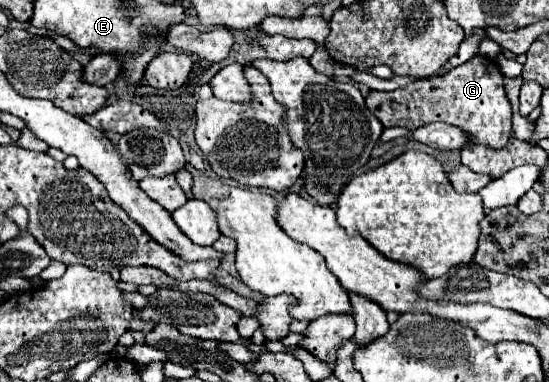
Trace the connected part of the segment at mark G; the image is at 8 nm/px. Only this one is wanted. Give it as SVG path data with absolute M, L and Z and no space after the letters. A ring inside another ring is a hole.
M475 55L467 63L453 67L445 75L419 79L411 85L399 87L391 93L369 91L367 93L367 109L383 123L383 127L423 127L433 121L443 121L463 129L469 135L467 145L485 145L491 149L501 149L511 139L511 103L503 89L503 75L499 67Z

